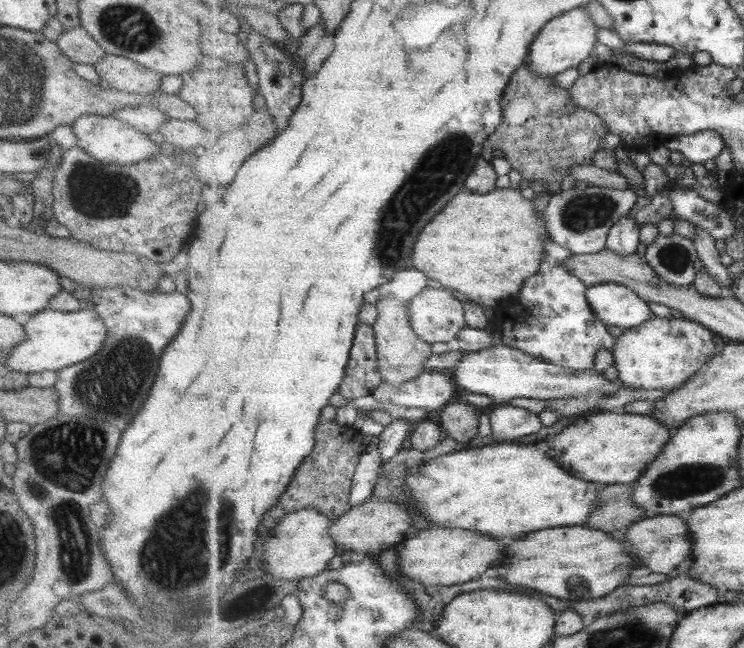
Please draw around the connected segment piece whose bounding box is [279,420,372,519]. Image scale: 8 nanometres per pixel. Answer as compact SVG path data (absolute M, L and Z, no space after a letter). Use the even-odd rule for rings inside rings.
M332 420L321 422L317 426L315 439L317 444L313 452L298 468L296 476L281 495L279 504L289 513L315 508L329 518L339 518L350 510L349 496L354 483L354 474L360 458L372 444L371 436L361 434L353 426L339 426Z

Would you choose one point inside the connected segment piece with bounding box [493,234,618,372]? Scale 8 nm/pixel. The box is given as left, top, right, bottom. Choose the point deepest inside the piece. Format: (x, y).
(551, 319)

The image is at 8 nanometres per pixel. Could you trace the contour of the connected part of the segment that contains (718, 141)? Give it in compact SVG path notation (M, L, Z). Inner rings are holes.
M701 131L687 136L673 137L665 146L683 154L685 161L705 165L715 160L725 149L726 142L717 131Z

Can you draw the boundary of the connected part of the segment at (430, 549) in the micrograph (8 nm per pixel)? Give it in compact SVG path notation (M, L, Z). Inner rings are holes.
M432 526L420 530L404 540L397 559L397 566L403 576L424 586L455 586L471 582L485 570L495 568L504 555L505 544L488 534L463 528L441 528Z

